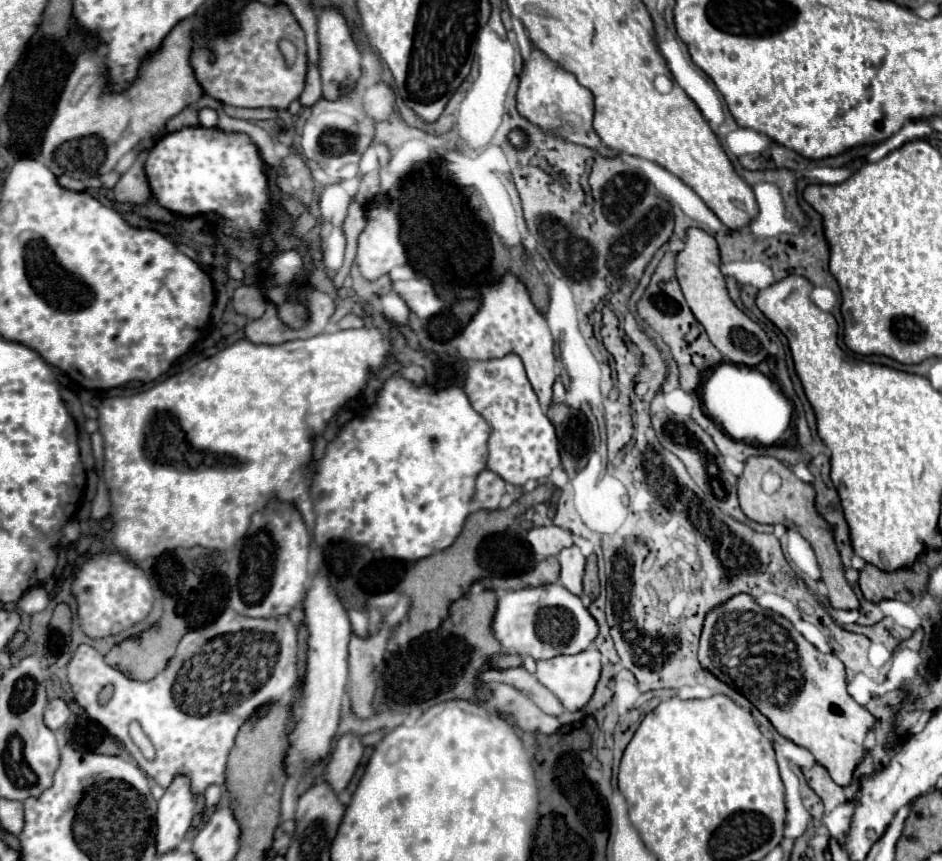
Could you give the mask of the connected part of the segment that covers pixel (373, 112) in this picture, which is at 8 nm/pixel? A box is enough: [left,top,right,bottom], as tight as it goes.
[363,83,395,123]

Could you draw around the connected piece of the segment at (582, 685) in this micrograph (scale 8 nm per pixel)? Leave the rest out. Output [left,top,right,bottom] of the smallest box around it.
[535,649,601,711]

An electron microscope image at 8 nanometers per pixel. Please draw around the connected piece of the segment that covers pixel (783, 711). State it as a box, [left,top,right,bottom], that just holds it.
[699,595,875,785]

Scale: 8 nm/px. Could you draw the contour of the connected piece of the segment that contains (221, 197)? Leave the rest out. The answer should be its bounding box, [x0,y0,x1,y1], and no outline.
[145,127,269,237]

